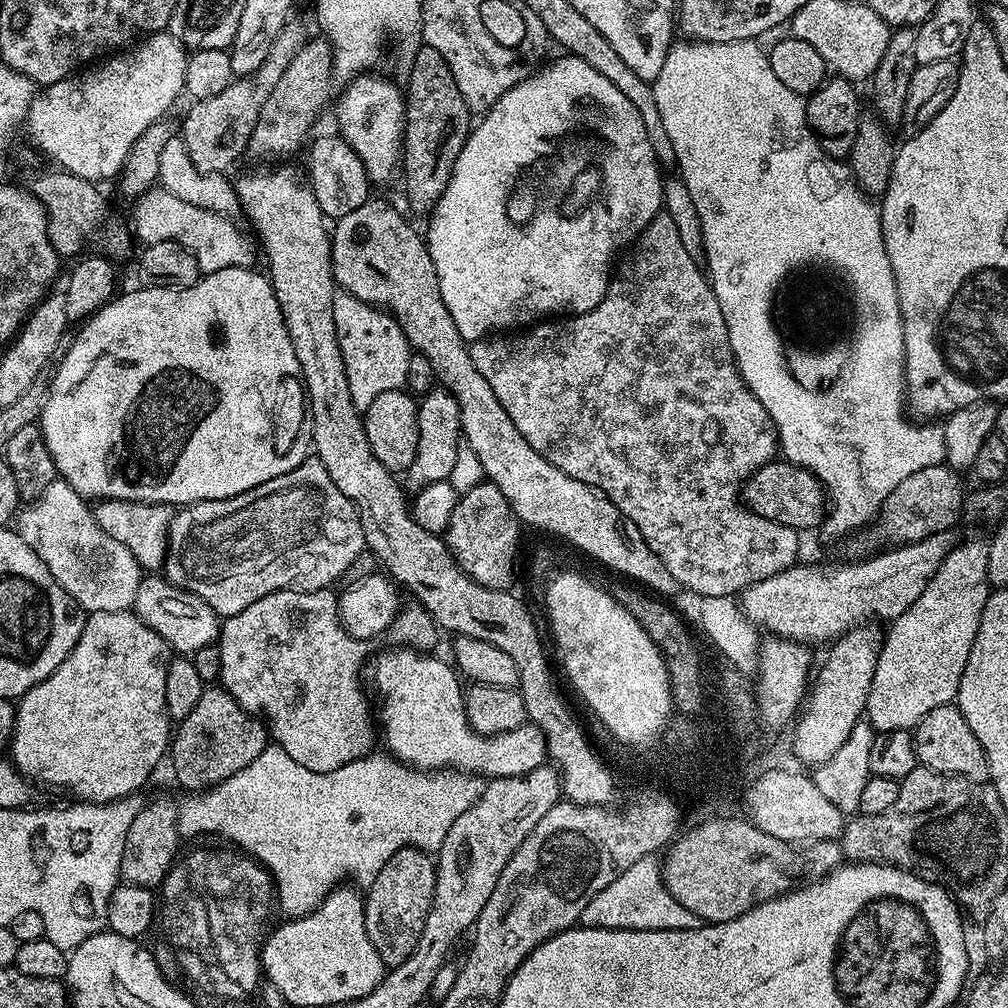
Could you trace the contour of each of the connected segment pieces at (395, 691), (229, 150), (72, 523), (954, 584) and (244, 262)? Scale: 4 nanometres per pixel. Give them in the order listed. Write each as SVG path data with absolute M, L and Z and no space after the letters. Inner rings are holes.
M396 646L391 650L393 652L384 652L377 658L372 680L376 683L377 694L380 695L378 728L382 733L382 744L384 740L385 746L389 748L385 749L400 763L407 764L410 768L418 768L421 772L433 773L437 770L452 769L481 778L530 774L535 768L546 764L546 738L537 724L525 722L522 726L497 736L478 734L468 725L464 709L465 689L460 688L461 677L447 659L439 660L432 656L436 654L421 654L407 646Z
M290 18L278 30L278 38L274 38L274 46L270 46L270 54L266 54L266 62L258 66L249 76L233 79L222 94L214 94L214 98L192 100L188 113L182 122L182 138L186 142L186 150L190 150L190 158L200 172L227 173L228 167L248 151L251 134L254 133L255 122L265 105L274 86L281 81L282 74L294 61L294 56L302 50L310 39L308 28L297 18Z
M59 478L53 479L37 500L25 503L19 509L20 537L42 558L46 570L54 574L58 586L66 590L77 609L89 612L127 612L132 608L134 594L142 579L142 570L122 546L110 538L94 518L89 501L76 493Z
M983 539L968 540L965 544L963 541L957 543L934 578L930 578L930 586L918 594L918 602L914 602L914 606L910 606L910 610L903 612L897 620L891 621L889 628L892 629L887 629L884 642L880 645L880 657L870 682L866 709L867 723L877 733L915 729L922 718L930 714L930 710L938 710L938 706L946 706L955 701L958 686L962 682L962 670L966 670L966 658L970 658L970 646L974 646L978 622L982 618L989 591L987 543Z
M153 186L135 201L136 209L132 216L136 219L134 236L141 245L147 246L154 242L178 242L194 254L201 273L217 272L227 268L253 267L252 244L253 241L240 233L235 219L220 216L216 212L206 210L202 206L194 206L190 202L182 202L182 198L174 198L164 188Z

